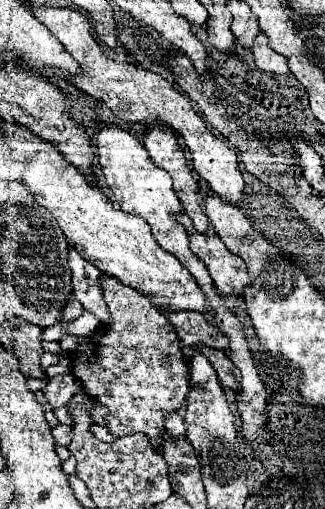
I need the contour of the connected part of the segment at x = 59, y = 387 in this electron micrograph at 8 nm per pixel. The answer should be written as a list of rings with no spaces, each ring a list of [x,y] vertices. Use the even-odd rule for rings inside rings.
[[[66,373],[66,375],[56,375],[56,377],[52,377],[50,381],[48,381],[48,385],[46,385],[46,389],[44,389],[44,395],[46,395],[46,401],[50,403],[50,407],[52,407],[52,411],[54,409],[58,409],[58,407],[64,407],[70,399],[72,399],[72,395],[76,393],[76,391],[80,391],[80,383],[78,383],[78,379],[72,375],[72,373]]]

